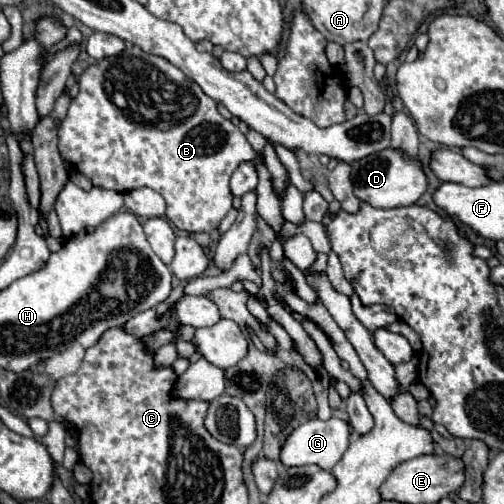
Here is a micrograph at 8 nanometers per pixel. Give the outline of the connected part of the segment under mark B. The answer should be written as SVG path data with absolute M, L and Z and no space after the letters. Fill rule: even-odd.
M137 46L105 58L81 74L79 94L59 126L59 152L79 174L87 176L93 186L115 192L131 192L147 186L159 192L167 202L169 222L191 234L209 234L219 226L231 210L229 178L241 162L251 160L259 176L257 214L277 236L285 224L281 202L273 192L271 174L267 166L257 160L257 152L245 134L219 114L217 102L209 98L199 84L191 82L165 58L147 54ZM151 68L157 68L155 88L149 88ZM113 92L125 94L129 112L113 104ZM149 92L157 92L153 98L157 100L155 106ZM105 102L109 102L109 110L105 110Z

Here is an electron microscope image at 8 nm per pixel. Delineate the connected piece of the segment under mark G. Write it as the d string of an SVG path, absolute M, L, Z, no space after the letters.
M315 418L297 426L281 446L281 464L283 466L309 466L317 464L323 470L331 470L349 446L349 424L341 418L331 418L327 422Z

